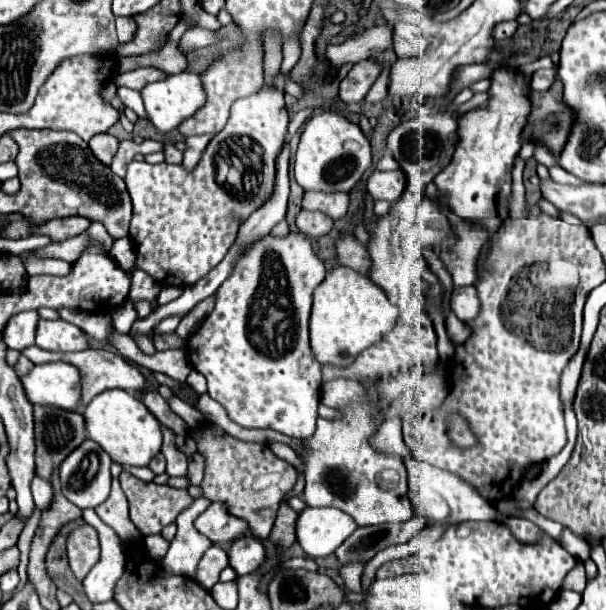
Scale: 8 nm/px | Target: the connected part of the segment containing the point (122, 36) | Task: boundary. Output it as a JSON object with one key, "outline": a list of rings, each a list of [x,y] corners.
{"outline":[[[117,17],[115,24],[119,43],[127,43],[133,40],[137,30],[133,17]]]}

